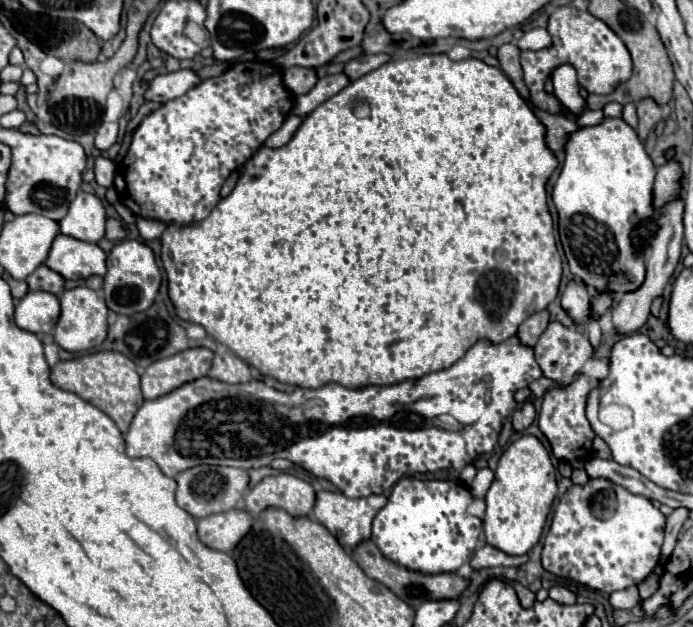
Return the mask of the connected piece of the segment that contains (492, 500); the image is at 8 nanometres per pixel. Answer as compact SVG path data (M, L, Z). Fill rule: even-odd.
M531 434L521 436L499 458L495 468L495 480L485 496L487 502L487 514L483 520L485 540L507 554L527 554L537 544L543 532L543 524L555 496L557 496L555 468L549 460L547 448Z

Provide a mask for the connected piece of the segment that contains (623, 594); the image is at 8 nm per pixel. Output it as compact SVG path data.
M631 586L631 588L625 588L625 590L617 590L611 594L609 598L611 606L613 608L619 608L619 610L631 610L635 608L639 602L641 602L641 596L637 592L637 586Z

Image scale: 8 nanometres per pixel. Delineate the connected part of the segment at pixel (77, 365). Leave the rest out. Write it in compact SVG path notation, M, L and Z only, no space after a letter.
M101 350L101 352L73 358L73 360L59 360L51 368L51 382L55 386L59 386L61 390L73 392L73 394L81 396L83 400L91 402L93 406L97 406L99 410L103 410L117 424L117 428L123 434L127 432L137 408L143 404L137 366L131 358L127 358L121 352Z

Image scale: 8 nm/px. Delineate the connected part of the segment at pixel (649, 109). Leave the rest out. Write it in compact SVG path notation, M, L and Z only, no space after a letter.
M641 100L637 104L637 116L639 116L637 134L641 140L647 140L649 132L661 122L661 106L657 106L653 100Z

